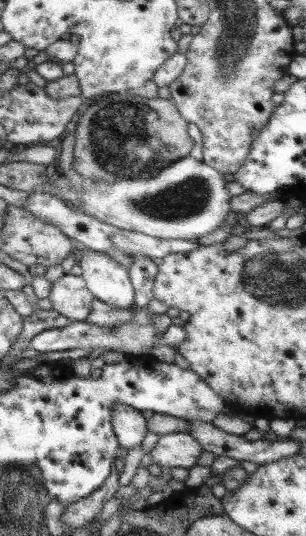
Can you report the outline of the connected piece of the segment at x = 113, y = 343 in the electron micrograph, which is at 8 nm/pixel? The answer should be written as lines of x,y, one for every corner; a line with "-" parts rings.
135,309
134,317
118,327
100,327
86,321
69,321
62,328
51,328
36,333
28,342
28,348
38,353
60,352
63,350
75,350
77,348
104,348
111,350
125,351
125,354
145,354
144,348
154,347
158,340
158,333
150,321
150,313
144,309

